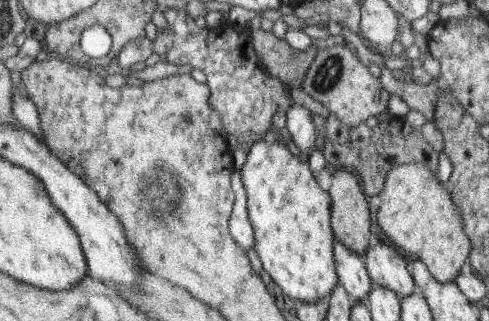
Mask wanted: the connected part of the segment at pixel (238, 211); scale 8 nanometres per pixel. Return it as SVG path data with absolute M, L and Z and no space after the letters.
M241 170L231 174L231 186L235 190L235 202L233 215L228 223L228 230L231 232L241 247L245 250L253 248L255 245L255 228L249 221L248 195L242 182Z

